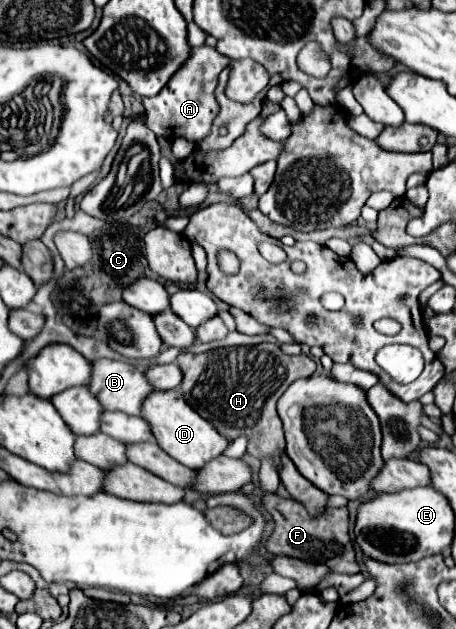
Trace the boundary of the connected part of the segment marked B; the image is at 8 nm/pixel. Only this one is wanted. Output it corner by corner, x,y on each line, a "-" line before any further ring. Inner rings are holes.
97,360
93,362
89,392
109,410
141,416
141,404
145,402
145,396
153,392
153,386
143,372
127,362

